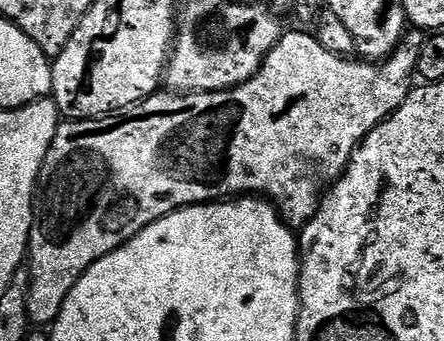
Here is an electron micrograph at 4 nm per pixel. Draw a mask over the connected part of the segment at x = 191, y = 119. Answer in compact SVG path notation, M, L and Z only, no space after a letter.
M303 29L298 30L288 30L280 35L277 45L273 45L273 49L265 57L259 72L249 81L231 87L228 91L192 91L190 93L166 93L167 95L156 93L150 95L148 99L142 99L141 102L133 104L126 111L94 119L73 119L60 122L57 133L47 148L47 156L39 174L39 185L35 188L35 208L33 209L33 225L31 226L29 244L31 284L27 294L27 318L32 324L54 324L55 319L61 313L63 303L73 289L73 285L77 285L77 281L94 263L101 261L101 257L113 253L117 248L124 247L134 235L140 235L149 225L153 225L159 219L164 219L165 216L171 215L183 207L227 201L232 197L262 197L274 203L275 210L283 216L288 227L301 229L310 221L317 213L323 196L343 175L353 153L363 144L365 136L373 133L373 129L377 125L390 119L392 113L403 104L405 97L413 90L411 79L416 78L415 66L417 65L417 57L421 53L421 45L425 35L418 29L408 30L404 34L403 42L399 44L399 48L386 59L382 61L360 61L355 57L329 53L329 49L325 49L325 45L317 42L314 34Z

